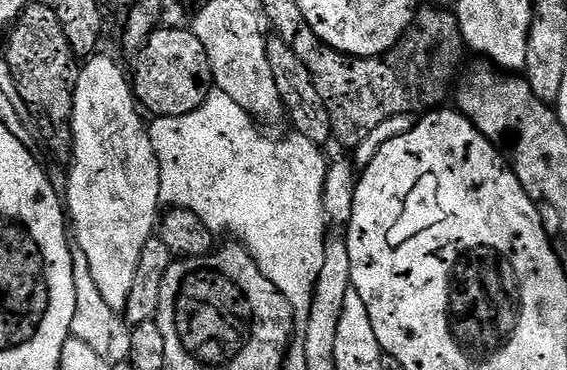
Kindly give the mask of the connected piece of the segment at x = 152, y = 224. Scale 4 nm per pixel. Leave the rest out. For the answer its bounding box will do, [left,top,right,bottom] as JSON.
[63,53,162,313]

